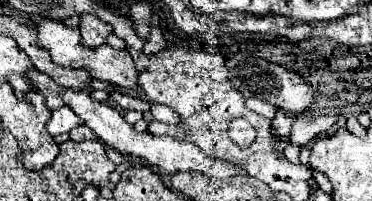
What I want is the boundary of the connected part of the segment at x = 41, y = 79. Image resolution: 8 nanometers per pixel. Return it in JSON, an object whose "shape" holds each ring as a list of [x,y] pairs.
{"shape":[[[33,68],[33,70],[27,70],[27,72],[29,72],[29,74],[27,74],[27,80],[29,80],[29,82],[35,82],[35,90],[37,90],[37,92],[43,92],[43,96],[45,96],[45,106],[47,106],[49,110],[57,110],[57,108],[61,108],[61,106],[69,106],[77,116],[81,116],[81,118],[85,120],[85,124],[97,134],[97,138],[99,138],[103,144],[107,144],[107,146],[119,150],[119,152],[125,154],[125,156],[143,158],[143,160],[147,160],[149,164],[155,164],[155,166],[159,166],[161,170],[165,170],[165,172],[169,172],[169,174],[175,174],[177,170],[179,170],[179,172],[181,172],[181,170],[189,170],[189,154],[191,154],[191,152],[189,152],[189,146],[193,146],[193,144],[189,144],[189,142],[179,142],[179,140],[175,140],[175,138],[171,138],[171,136],[153,136],[153,134],[149,134],[149,132],[137,134],[135,128],[125,122],[125,118],[123,118],[121,112],[117,112],[115,108],[111,108],[111,106],[105,104],[105,102],[93,100],[89,92],[63,88],[63,86],[55,84],[47,74],[41,74],[41,72],[37,72],[35,68]]]}

